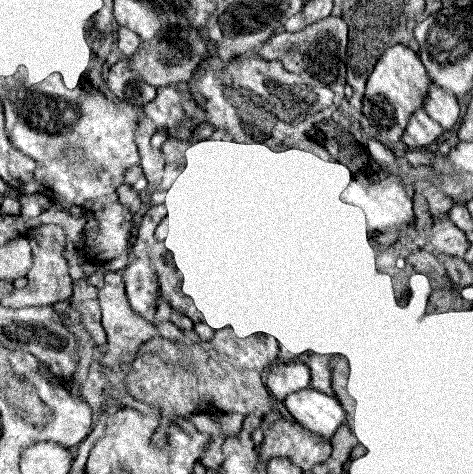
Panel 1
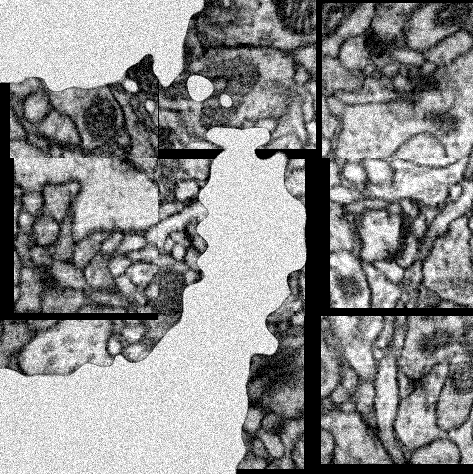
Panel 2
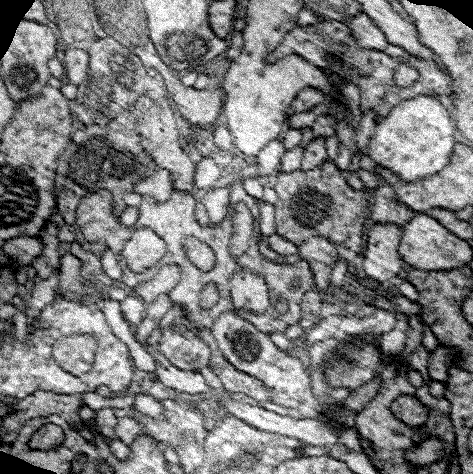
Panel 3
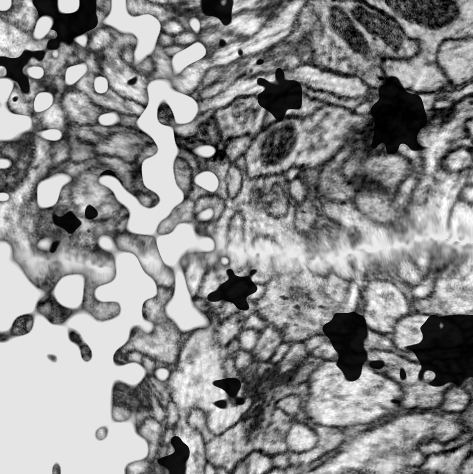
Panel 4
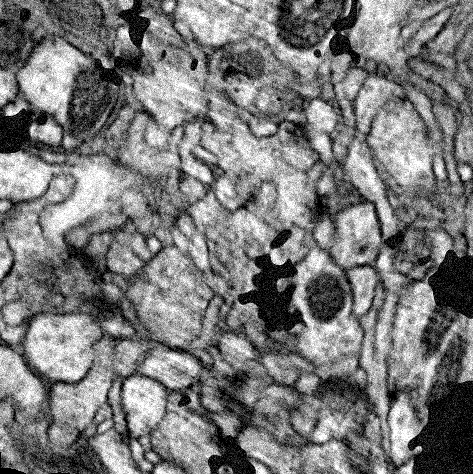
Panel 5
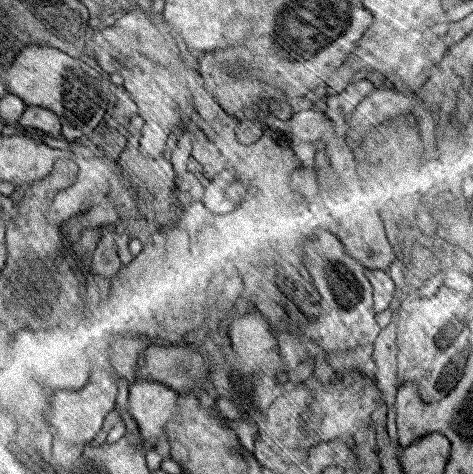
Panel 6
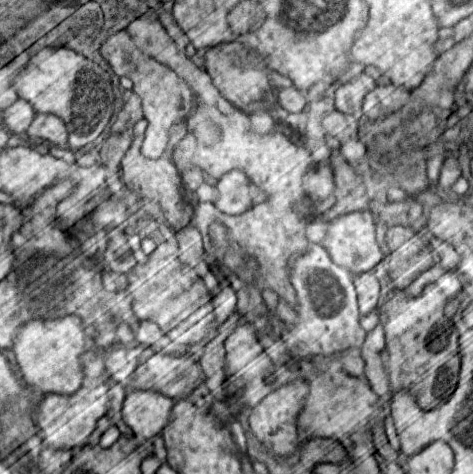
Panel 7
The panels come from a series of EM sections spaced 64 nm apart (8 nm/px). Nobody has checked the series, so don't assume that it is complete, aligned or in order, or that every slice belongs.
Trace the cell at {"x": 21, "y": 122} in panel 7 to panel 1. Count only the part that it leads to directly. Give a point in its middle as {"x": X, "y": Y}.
{"x": 442, "y": 106}

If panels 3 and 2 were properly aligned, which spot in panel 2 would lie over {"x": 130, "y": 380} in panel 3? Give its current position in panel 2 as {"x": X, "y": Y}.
{"x": 433, "y": 207}

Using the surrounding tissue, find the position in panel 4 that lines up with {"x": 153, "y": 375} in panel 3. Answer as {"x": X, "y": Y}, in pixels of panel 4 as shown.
{"x": 227, "y": 81}

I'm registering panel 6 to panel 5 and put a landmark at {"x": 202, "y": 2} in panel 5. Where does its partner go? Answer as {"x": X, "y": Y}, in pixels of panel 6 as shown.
{"x": 192, "y": 4}

